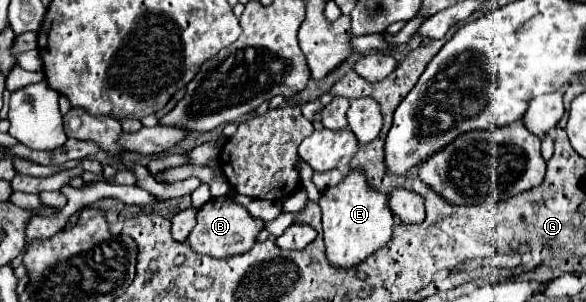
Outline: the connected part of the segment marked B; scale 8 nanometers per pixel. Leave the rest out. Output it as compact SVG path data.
M214 197L210 199L202 209L196 213L196 227L190 233L190 247L196 253L206 253L210 257L230 257L236 253L248 251L256 243L256 235L264 229L264 221L252 219L248 211L240 205L236 205L230 197Z

